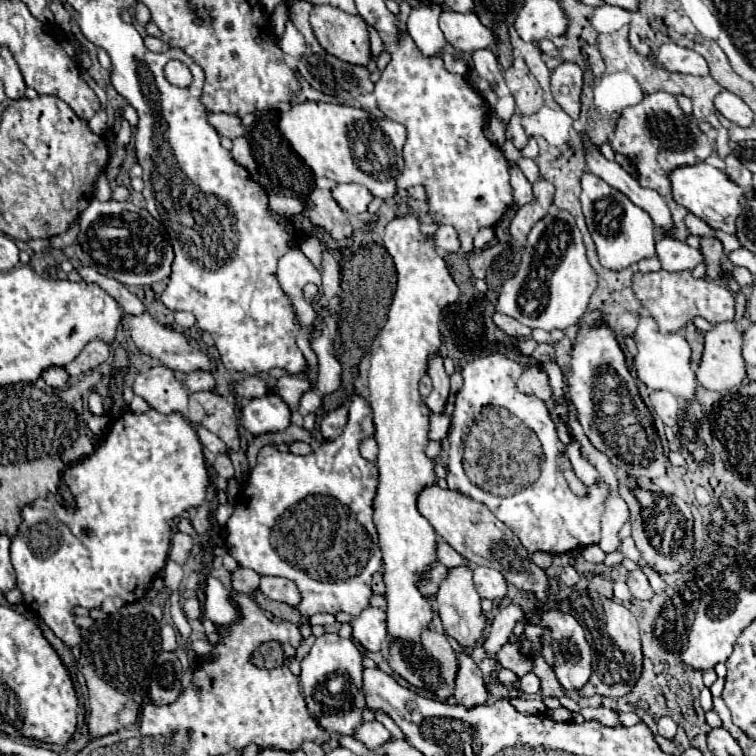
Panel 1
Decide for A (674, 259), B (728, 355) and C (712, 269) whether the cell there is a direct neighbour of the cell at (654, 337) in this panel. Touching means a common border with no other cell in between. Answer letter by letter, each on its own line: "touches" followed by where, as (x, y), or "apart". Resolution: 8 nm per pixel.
A: apart
B: touches (695, 376)
C: apart

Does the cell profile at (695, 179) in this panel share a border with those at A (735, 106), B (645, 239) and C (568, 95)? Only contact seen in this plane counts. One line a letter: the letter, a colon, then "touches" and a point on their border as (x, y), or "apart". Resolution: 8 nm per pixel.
A: apart
B: apart
C: apart

